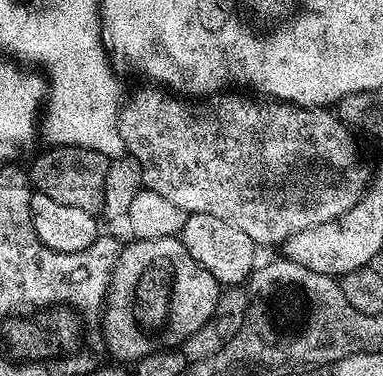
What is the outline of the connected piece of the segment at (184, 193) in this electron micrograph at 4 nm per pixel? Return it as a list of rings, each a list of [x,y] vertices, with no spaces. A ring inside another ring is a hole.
[[[160,89],[141,90],[133,99],[126,101],[119,110],[119,132],[125,141],[125,149],[128,157],[139,160],[139,168],[143,168],[144,189],[159,192],[159,196],[164,196],[166,200],[172,200],[179,204],[179,208],[185,210],[186,215],[206,214],[216,216],[219,220],[227,220],[227,224],[232,224],[235,228],[247,232],[251,240],[256,242],[258,247],[273,246],[283,244],[295,232],[303,232],[303,228],[315,228],[315,224],[327,224],[327,220],[335,220],[347,212],[357,202],[359,191],[362,189],[361,174],[357,171],[359,164],[359,154],[351,154],[347,140],[337,140],[337,136],[331,136],[331,124],[311,124],[309,122],[309,108],[284,104],[271,100],[254,100],[249,96],[242,96],[237,92],[225,92],[212,100],[180,100],[175,96],[166,96]]]

